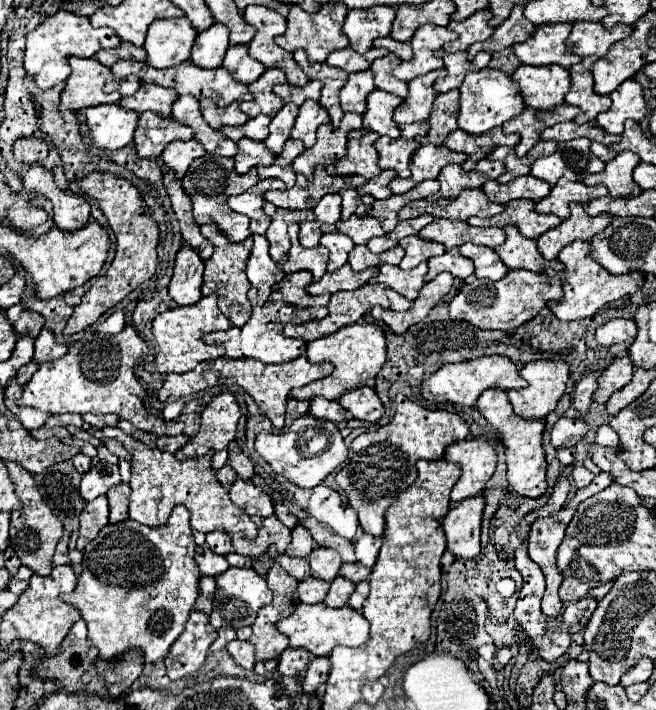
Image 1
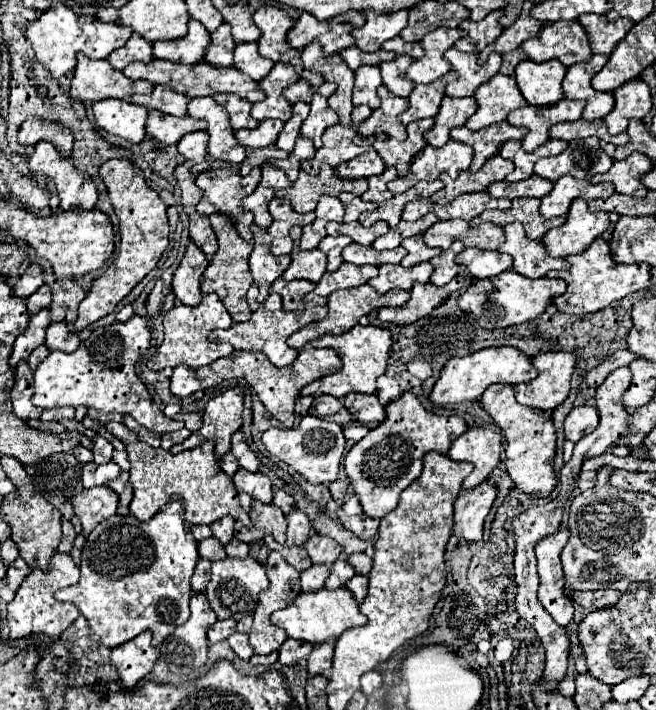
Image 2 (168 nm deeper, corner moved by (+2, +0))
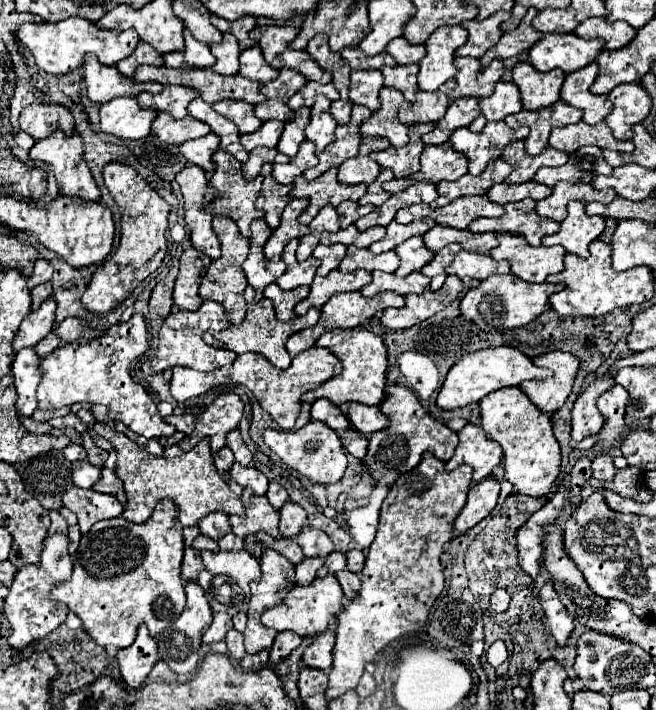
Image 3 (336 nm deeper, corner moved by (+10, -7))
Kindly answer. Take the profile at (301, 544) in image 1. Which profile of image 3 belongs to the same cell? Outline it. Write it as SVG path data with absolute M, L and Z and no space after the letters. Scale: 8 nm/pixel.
M288 500L280 508L280 534L284 538L294 538L298 530L304 526L304 522L306 522L306 512L300 504Z

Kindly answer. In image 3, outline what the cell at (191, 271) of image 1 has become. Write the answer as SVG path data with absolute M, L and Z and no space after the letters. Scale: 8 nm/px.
M196 248L184 250L184 254L180 256L180 272L174 286L174 304L178 308L190 312L196 312L200 308L202 298L198 294L198 288L210 262L212 260Z

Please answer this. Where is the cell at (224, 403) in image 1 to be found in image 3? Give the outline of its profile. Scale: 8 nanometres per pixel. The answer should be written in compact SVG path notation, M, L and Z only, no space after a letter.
M226 392L220 394L198 418L196 418L196 428L194 432L184 438L182 442L178 442L176 446L168 448L164 452L166 458L174 458L180 456L182 452L186 452L188 448L196 446L202 438L212 438L212 450L218 452L224 444L226 444L226 434L238 426L240 418L244 412L244 404L240 400L238 394L234 392Z

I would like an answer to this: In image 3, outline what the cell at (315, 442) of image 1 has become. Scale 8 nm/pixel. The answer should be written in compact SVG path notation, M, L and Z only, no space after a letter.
M310 420L300 430L272 430L272 428L268 428L268 430L264 430L264 442L286 466L290 466L298 474L304 474L306 478L310 478L312 482L318 482L318 484L338 482L346 470L346 464L348 464L338 434L330 426L326 426L324 422Z

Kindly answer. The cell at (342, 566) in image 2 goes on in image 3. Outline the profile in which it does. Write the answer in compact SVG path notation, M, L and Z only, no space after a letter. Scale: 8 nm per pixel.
M334 550L334 552L330 552L330 554L326 556L324 564L326 564L326 568L328 568L327 572L330 572L330 574L336 574L336 572L340 572L340 570L346 568L346 554Z

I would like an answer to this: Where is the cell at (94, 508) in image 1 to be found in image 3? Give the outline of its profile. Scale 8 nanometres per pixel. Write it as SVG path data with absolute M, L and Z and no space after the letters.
M78 486L66 490L66 494L62 496L62 504L78 516L82 534L86 534L92 528L92 524L106 518L122 516L124 512L124 506L118 502L116 496L102 494L96 490L82 490Z

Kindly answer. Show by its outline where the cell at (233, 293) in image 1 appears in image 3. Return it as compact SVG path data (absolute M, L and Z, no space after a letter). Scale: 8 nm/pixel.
M214 216L214 230L216 230L216 234L220 238L220 244L222 244L222 256L208 266L208 270L202 278L200 296L204 300L218 300L224 306L224 310L228 314L228 320L232 324L238 324L246 316L244 288L248 286L248 282L246 282L246 274L242 272L242 262L246 260L246 256L250 252L250 240L240 234L236 222L228 216Z

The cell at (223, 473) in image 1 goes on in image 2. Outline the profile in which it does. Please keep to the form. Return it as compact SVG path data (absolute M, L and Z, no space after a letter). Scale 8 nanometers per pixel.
M226 453L226 455L220 459L220 467L222 467L222 471L224 471L226 475L232 477L232 475L238 471L238 461L234 459L232 453Z

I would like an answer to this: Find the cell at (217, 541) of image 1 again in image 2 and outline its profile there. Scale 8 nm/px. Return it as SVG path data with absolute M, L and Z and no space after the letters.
M220 519L220 521L212 523L210 529L212 529L212 535L214 535L222 545L226 545L226 543L232 541L232 525L234 525L232 519Z

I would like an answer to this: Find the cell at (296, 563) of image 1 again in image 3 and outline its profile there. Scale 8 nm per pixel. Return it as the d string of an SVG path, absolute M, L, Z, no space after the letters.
M264 530L258 532L258 540L264 544L264 546L270 546L274 550L278 550L282 556L286 556L292 564L300 564L304 560L304 554L302 554L302 548L292 540L292 538L272 538L268 536Z

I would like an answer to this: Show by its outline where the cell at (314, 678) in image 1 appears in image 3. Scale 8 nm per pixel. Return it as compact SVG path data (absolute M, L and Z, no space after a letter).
M326 630L322 634L318 634L314 638L314 642L304 650L304 664L310 668L320 668L326 674L330 672L332 666L332 648L334 648L334 640L336 640L336 632L334 630Z

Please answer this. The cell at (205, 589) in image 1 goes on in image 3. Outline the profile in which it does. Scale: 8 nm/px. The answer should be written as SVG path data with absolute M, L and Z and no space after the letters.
M186 546L184 550L184 560L182 560L182 580L196 580L198 570L202 570L202 562L200 562L200 550Z

